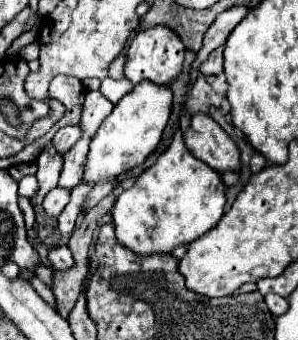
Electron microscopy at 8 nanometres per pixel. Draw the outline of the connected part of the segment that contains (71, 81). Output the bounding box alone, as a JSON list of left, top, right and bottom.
[48,75,86,126]

